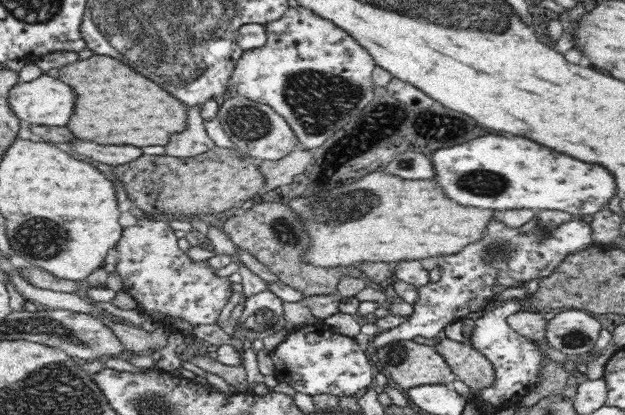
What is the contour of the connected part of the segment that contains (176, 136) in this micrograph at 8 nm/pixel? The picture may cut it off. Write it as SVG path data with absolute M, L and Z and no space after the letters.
M201 108L186 110L184 129L168 136L166 154L176 158L191 158L199 156L214 148L214 142L206 133L206 128L201 116Z

